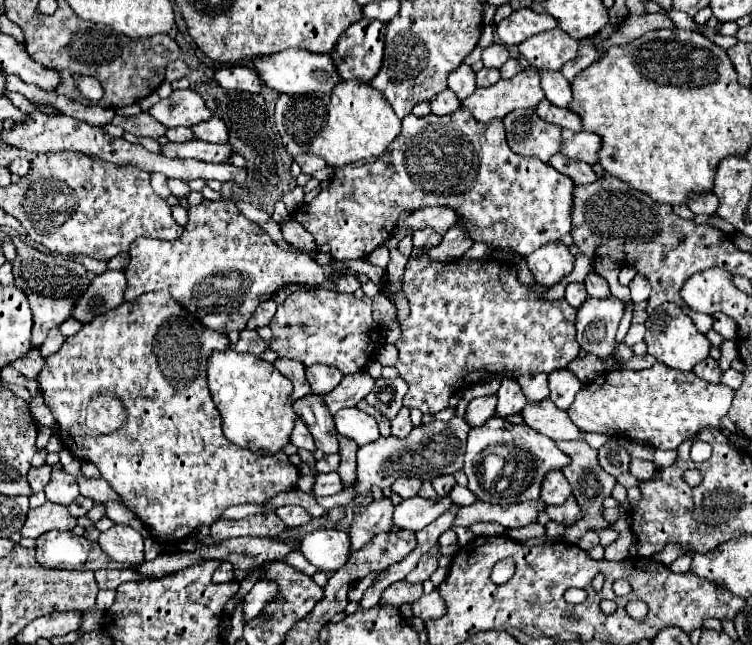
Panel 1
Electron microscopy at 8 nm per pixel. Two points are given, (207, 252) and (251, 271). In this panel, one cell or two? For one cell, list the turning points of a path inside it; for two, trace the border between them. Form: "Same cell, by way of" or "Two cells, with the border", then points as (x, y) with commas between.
Same cell, by way of (229, 263)

